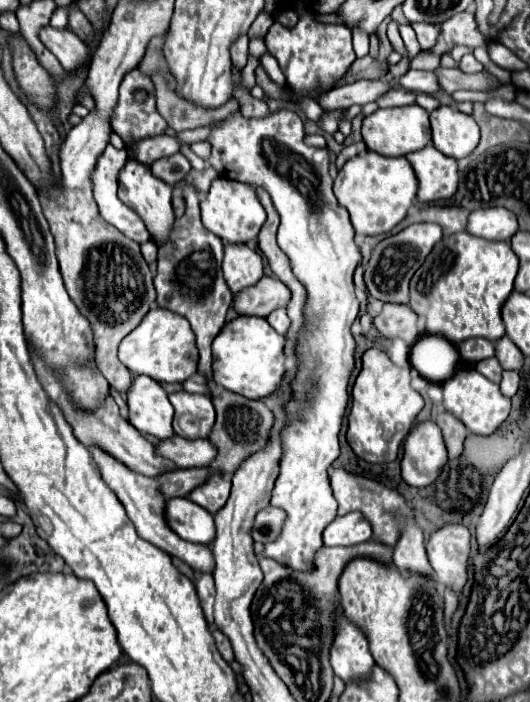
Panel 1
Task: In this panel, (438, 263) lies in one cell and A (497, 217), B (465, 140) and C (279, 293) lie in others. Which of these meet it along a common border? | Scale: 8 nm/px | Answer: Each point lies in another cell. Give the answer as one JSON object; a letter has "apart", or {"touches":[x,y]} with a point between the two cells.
{"A":{"touches":[485,238]},"B":"apart","C":"apart"}

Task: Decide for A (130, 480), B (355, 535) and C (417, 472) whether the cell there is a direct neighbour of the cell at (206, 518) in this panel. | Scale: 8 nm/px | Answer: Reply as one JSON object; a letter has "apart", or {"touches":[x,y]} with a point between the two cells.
{"A":{"touches":[175,531]},"B":"apart","C":"apart"}

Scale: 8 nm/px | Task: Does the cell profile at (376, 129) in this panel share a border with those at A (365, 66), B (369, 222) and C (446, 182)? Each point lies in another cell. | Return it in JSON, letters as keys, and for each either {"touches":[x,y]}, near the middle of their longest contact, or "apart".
{"A":"apart","B":{"touches":[386,156]},"C":{"touches":[418,149]}}

